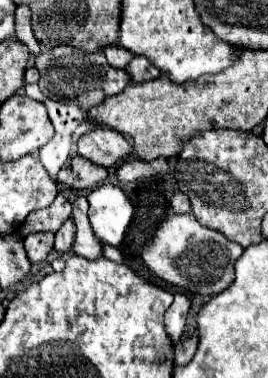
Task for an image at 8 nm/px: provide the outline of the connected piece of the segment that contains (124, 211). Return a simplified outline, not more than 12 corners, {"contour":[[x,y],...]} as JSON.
{"contour":[[120,186],[86,196],[94,234],[120,246],[134,208]]}

